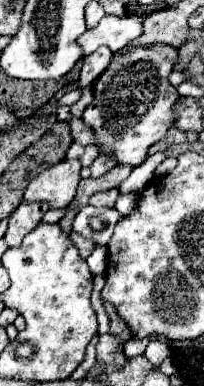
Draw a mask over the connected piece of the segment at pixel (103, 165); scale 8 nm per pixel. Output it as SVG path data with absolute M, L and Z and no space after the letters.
M101 153L89 167L91 176L94 178L100 177L115 167L116 164L116 160L112 157L111 153Z

